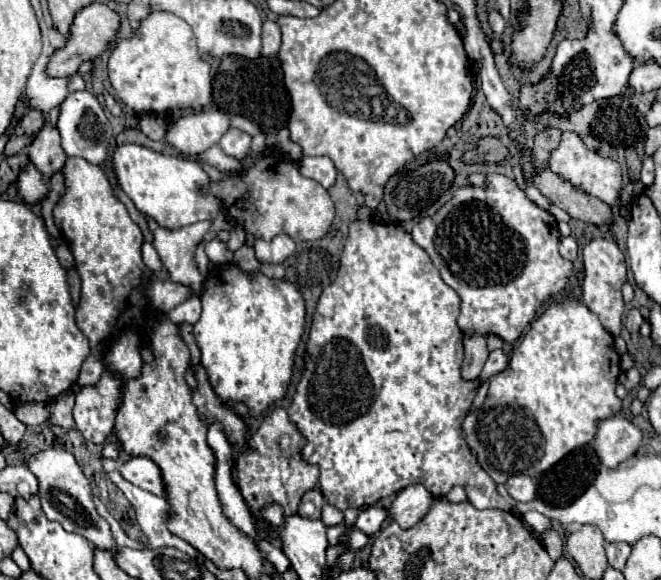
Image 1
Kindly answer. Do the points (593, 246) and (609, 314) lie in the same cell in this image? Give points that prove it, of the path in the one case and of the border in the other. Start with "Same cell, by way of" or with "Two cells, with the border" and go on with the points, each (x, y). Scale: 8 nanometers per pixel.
Same cell, by way of (600, 269), (607, 314)

